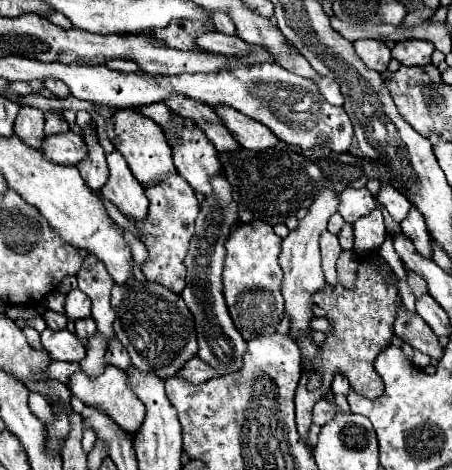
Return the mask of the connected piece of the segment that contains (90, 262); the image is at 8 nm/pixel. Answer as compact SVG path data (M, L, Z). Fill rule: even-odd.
M88 254L84 258L80 272L76 274L76 280L78 280L78 288L86 292L92 300L92 318L98 324L98 332L106 340L112 340L114 338L114 330L112 330L114 310L110 306L110 290L114 286L114 280L110 278L106 266L98 258Z

